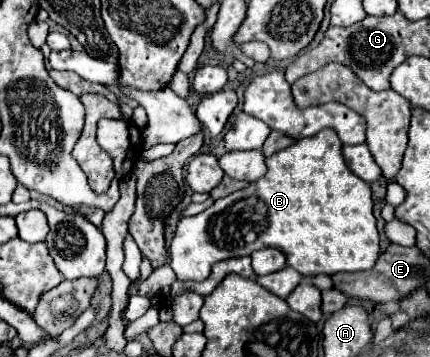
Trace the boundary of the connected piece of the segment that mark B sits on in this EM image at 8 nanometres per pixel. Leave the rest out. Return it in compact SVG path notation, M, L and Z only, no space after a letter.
M323 129L313 137L299 139L291 147L267 159L267 173L263 179L257 179L245 189L217 199L209 209L195 217L183 217L177 223L173 241L169 245L169 265L175 271L177 281L201 283L209 277L211 265L217 261L251 255L253 251L273 245L277 245L275 249L281 249L287 264L303 273L303 277L371 269L379 257L379 233L373 217L371 189L365 181L349 171L341 149L343 143L335 129Z

